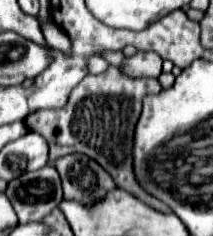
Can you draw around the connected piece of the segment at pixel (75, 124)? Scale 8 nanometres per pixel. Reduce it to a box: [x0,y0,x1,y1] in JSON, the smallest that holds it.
[26,66,170,212]

